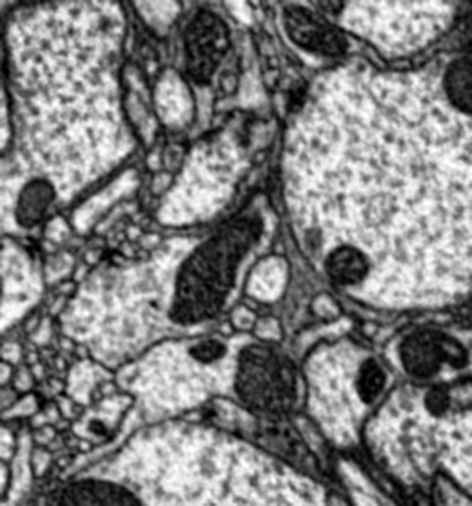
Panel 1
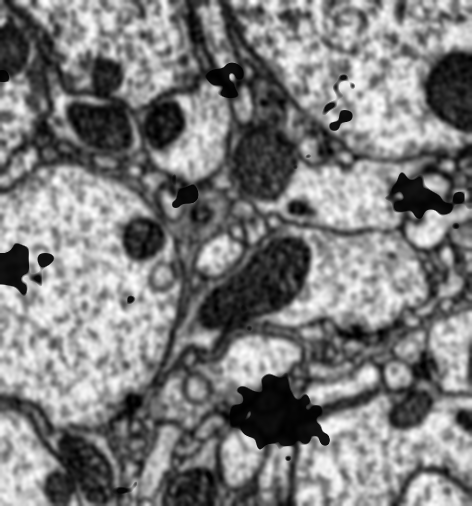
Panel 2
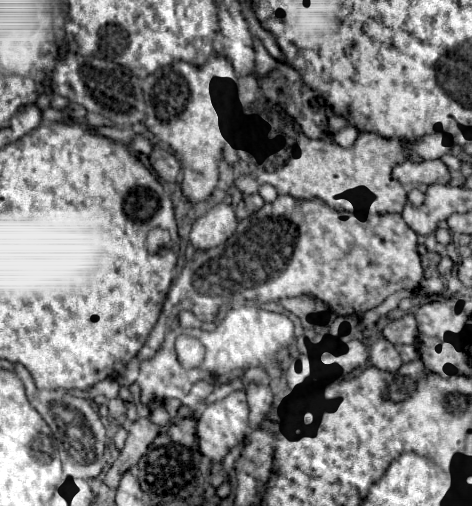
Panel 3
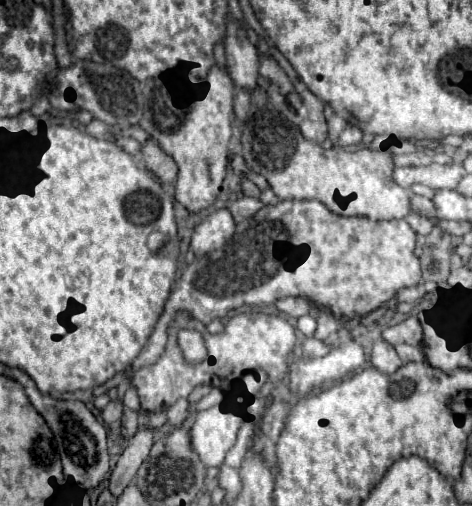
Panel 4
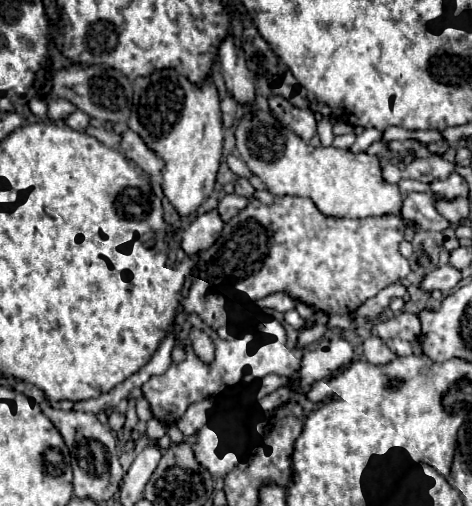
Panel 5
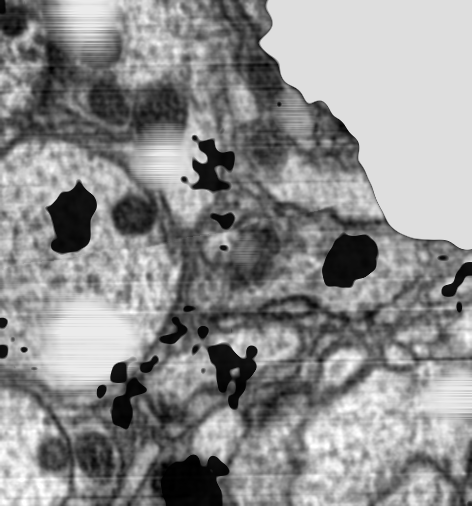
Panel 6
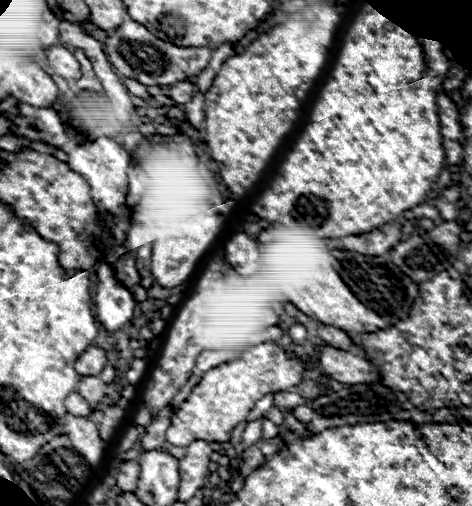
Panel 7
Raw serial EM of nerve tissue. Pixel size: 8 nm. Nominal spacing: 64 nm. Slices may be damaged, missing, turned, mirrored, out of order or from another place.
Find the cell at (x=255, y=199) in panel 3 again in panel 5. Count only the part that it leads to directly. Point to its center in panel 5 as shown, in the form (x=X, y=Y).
(x=228, y=208)

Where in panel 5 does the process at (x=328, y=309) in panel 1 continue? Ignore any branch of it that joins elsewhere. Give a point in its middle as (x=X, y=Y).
(x=131, y=146)

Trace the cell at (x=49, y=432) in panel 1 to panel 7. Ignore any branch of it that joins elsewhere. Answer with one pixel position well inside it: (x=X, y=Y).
(x=157, y=485)

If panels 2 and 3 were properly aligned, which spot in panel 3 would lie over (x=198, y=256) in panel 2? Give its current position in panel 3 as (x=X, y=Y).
(x=194, y=222)

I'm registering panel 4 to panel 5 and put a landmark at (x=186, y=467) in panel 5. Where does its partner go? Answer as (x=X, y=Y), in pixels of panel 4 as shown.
(x=176, y=461)

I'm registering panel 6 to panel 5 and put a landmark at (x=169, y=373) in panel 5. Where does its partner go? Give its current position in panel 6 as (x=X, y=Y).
(x=168, y=364)

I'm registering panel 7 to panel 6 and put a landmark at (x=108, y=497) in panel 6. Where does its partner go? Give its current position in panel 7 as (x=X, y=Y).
(x=108, y=47)

